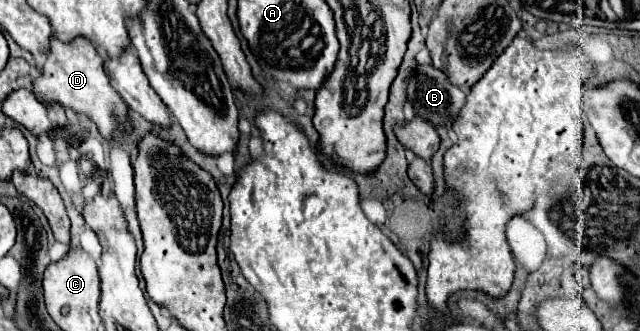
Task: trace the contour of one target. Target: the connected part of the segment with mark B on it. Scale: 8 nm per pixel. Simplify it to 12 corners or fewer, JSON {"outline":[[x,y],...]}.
{"outline":[[434,65],[406,77],[406,99],[434,127],[448,127],[466,91]]}

